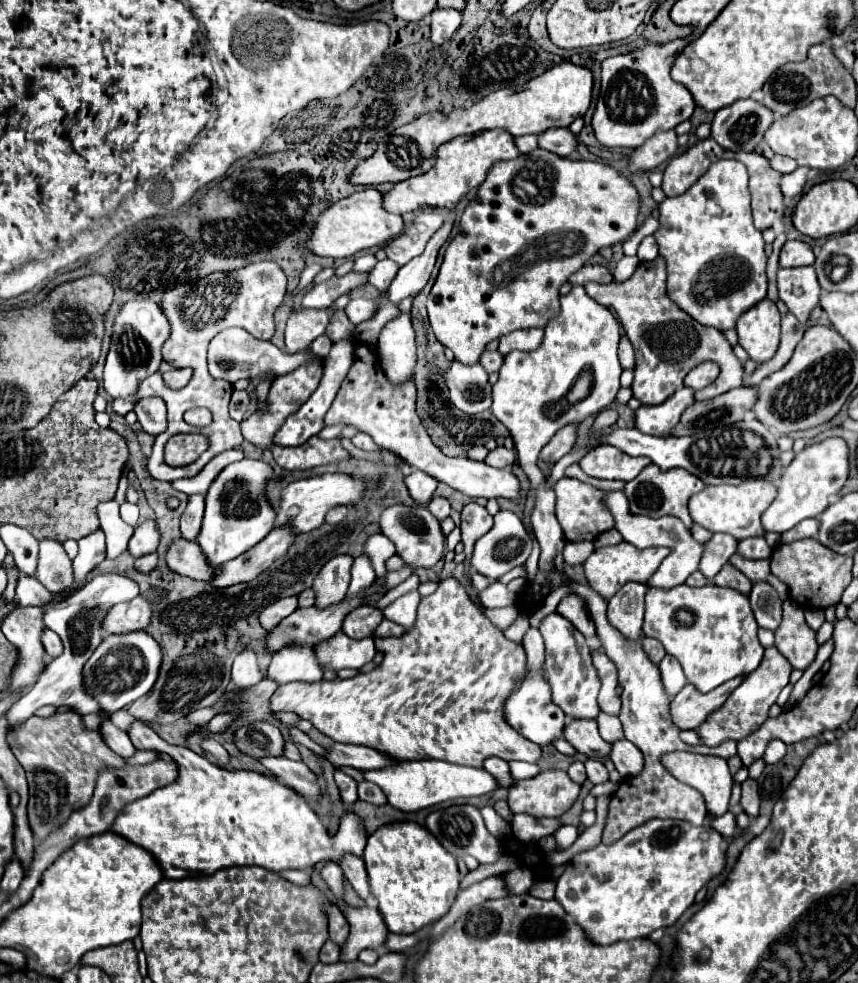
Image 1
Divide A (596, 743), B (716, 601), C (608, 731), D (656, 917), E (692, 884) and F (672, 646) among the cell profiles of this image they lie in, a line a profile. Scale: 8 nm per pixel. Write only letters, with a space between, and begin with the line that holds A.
A
B F
C
D E

